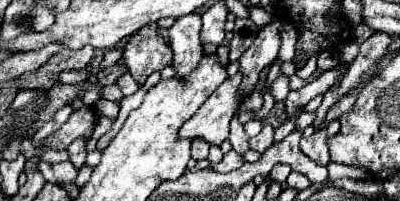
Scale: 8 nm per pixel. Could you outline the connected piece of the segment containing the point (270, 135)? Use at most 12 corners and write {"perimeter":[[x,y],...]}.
{"perimeter":[[264,125],[250,139],[250,149],[264,153],[274,141],[274,129]]}

